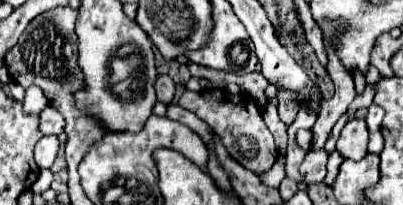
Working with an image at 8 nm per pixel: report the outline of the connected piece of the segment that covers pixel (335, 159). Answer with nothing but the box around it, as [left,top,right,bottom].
[324,150,342,186]

